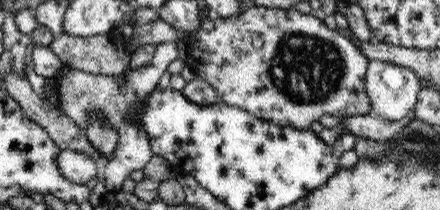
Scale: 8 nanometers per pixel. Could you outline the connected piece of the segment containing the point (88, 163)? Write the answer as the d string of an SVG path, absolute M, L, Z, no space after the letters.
M60 150L56 156L58 170L74 184L88 184L96 177L96 160L88 154L74 150Z

